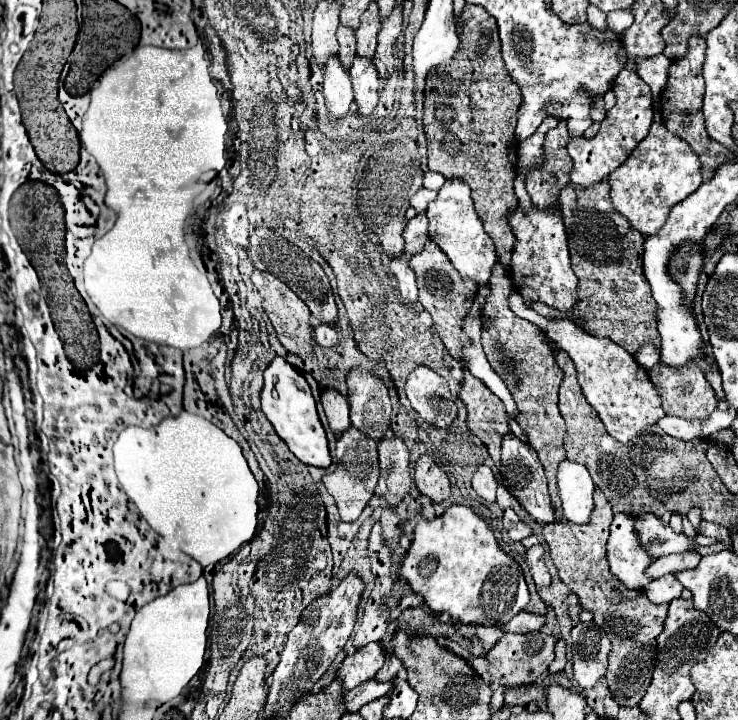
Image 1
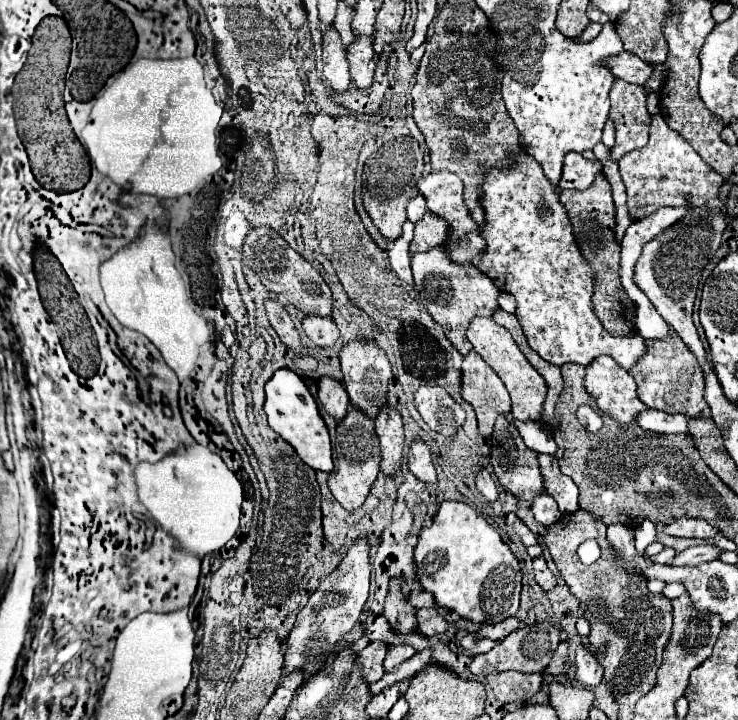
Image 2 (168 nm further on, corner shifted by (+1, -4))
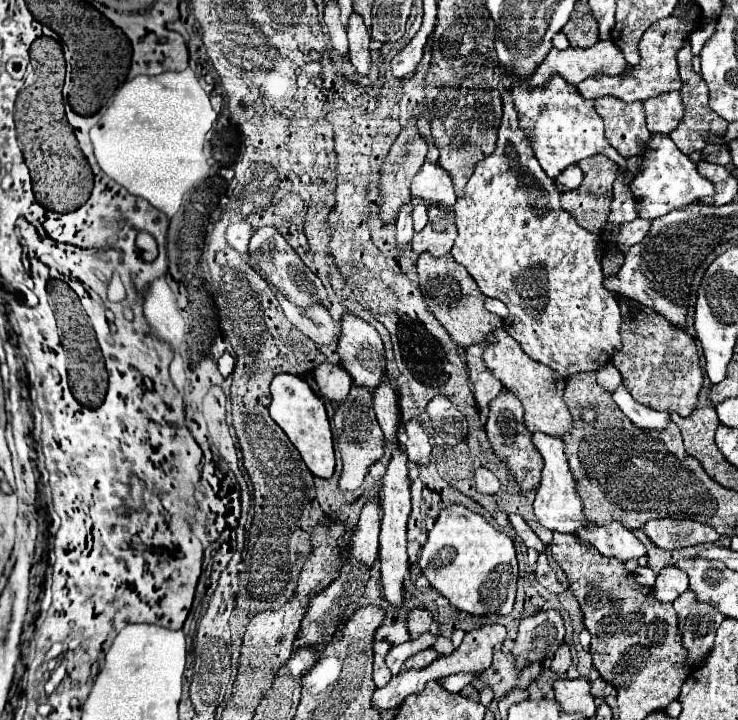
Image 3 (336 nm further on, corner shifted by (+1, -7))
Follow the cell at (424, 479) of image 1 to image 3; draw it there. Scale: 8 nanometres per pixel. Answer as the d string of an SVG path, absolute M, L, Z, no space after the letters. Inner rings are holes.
M410 421L406 423L406 435L408 435L408 441L406 441L406 455L408 455L408 461L416 463L416 465L430 465L430 443L428 443L428 435L424 433L422 425L418 421Z

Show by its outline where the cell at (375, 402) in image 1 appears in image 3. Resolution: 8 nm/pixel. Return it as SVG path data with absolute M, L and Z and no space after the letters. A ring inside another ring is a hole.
M346 313L342 317L342 337L338 341L338 355L340 355L340 365L346 371L350 371L354 385L362 385L364 389L374 391L376 385L380 385L382 377L386 377L386 351L378 331L352 313Z

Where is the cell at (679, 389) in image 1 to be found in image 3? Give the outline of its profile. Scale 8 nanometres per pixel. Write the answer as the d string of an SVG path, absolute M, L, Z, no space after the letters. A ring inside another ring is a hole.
M620 295L618 305L622 309L622 349L614 353L612 365L622 373L624 387L646 407L688 417L696 409L698 393L704 383L694 339L666 321L660 313L632 299Z

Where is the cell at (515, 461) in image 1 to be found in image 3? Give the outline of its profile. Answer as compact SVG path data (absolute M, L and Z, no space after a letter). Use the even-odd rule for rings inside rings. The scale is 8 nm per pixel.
M504 389L504 393L500 397L496 397L492 403L490 403L490 413L488 413L488 423L486 423L486 433L488 433L488 439L492 443L492 449L494 449L494 455L506 465L510 477L516 479L518 483L518 489L520 493L530 493L532 489L538 487L538 481L540 481L540 473L544 469L544 459L542 455L538 453L538 449L532 445L530 437L532 433L526 429L524 425L524 409L522 405L518 403L518 399Z

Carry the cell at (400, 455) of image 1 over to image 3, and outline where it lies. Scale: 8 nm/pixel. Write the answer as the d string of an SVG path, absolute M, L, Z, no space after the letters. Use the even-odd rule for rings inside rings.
M384 379L374 391L374 411L378 425L384 433L384 441L392 443L400 425L400 411L398 411L398 399L388 379Z

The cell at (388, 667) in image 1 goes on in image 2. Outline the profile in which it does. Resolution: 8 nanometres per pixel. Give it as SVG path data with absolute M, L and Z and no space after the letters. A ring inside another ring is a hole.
M412 648L412 650L388 650L388 654L386 654L386 658L384 658L384 668L386 668L386 672L390 672L390 670L392 670L394 666L398 666L400 662L408 660L414 652L416 652L414 648Z

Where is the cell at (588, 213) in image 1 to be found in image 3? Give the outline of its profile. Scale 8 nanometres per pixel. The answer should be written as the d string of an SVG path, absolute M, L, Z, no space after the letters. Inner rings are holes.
M594 155L588 159L582 159L578 163L578 167L584 171L584 181L576 191L570 193L562 193L562 207L576 219L576 223L580 227L584 227L590 233L602 233L606 227L606 219L610 213L610 203L612 203L612 195L610 189L614 179L616 179L616 163L604 155Z

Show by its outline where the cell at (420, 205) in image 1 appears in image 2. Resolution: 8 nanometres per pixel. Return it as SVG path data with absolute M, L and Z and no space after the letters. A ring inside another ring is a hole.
M418 194L414 200L408 202L408 220L416 224L416 222L426 214L426 210L428 210L428 208L426 208L426 200Z

